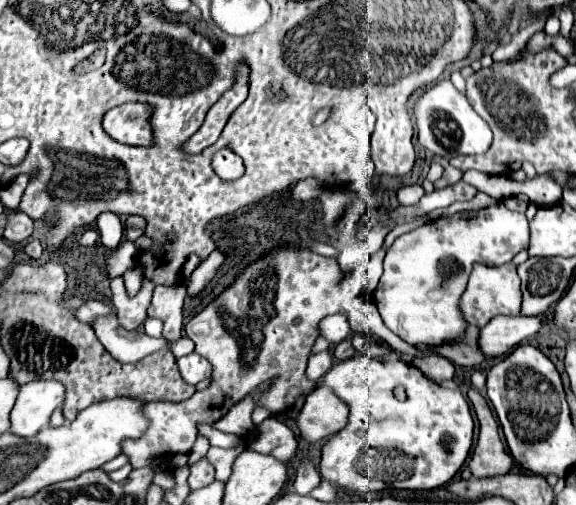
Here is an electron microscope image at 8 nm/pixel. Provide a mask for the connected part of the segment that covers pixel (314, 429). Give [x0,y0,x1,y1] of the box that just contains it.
[298,384,348,442]

